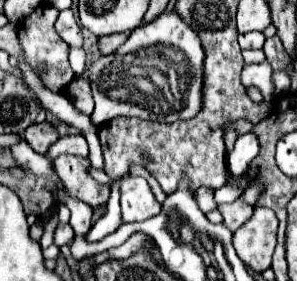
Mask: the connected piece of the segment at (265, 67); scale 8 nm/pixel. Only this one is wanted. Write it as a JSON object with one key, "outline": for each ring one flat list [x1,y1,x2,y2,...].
{"outline":[[266,61,258,63,258,65,244,65,240,79,242,79,244,87,256,87,262,93,264,101,272,99,272,93,274,93,272,67]]}

